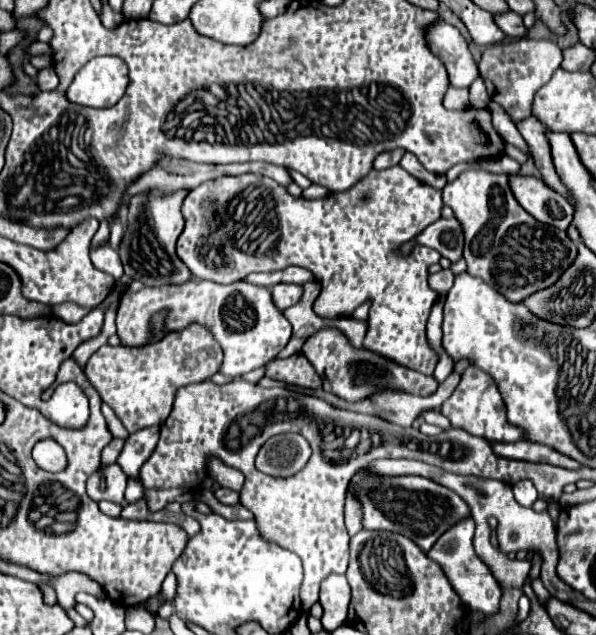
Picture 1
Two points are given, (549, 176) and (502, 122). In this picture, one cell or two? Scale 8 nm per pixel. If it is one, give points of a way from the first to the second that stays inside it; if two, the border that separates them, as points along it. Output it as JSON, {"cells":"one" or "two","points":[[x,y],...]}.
{"cells":"two","points":[[516,124],[519,133],[521,133],[523,139],[525,139],[526,141],[526,144],[529,146],[530,156]]}

